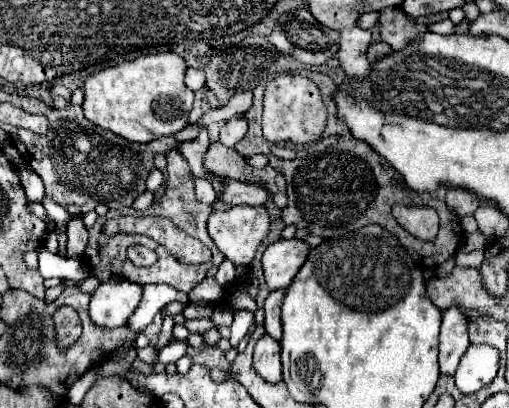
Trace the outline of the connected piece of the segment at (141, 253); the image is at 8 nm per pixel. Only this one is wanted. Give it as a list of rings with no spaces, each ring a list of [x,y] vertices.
[[[133,244],[127,250],[127,258],[135,264],[135,266],[151,266],[157,262],[157,254],[141,244]]]

